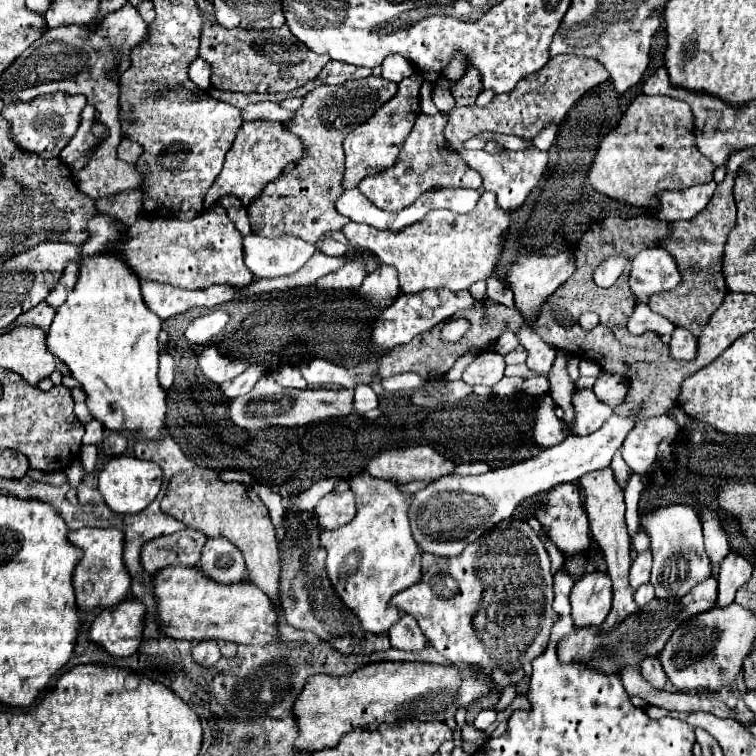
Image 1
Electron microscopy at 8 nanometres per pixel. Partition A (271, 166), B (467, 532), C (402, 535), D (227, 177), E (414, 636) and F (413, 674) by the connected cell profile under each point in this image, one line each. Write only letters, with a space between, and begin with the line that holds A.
A D
B
C
E
F

